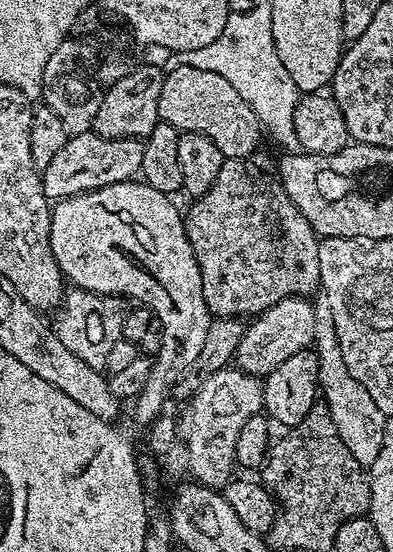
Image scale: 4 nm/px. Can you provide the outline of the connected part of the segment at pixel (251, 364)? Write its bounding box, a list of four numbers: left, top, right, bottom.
[236,297,315,379]

